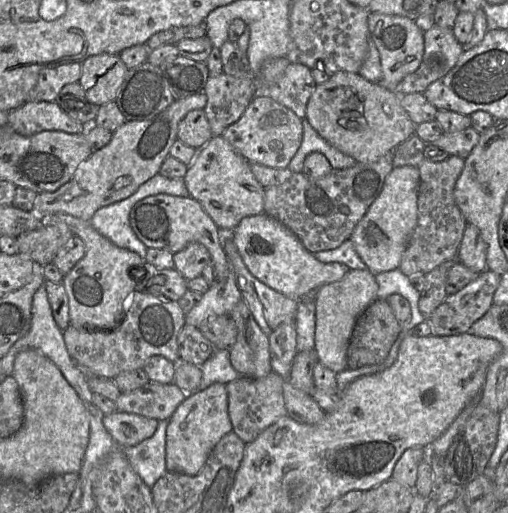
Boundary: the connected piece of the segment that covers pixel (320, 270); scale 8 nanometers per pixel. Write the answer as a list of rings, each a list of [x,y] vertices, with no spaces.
[[[266,213],[243,218],[232,230],[232,240],[251,274],[271,289],[289,298],[298,300],[305,298],[321,286],[342,279],[350,270],[345,264],[339,262],[323,263],[316,259],[289,228]]]

